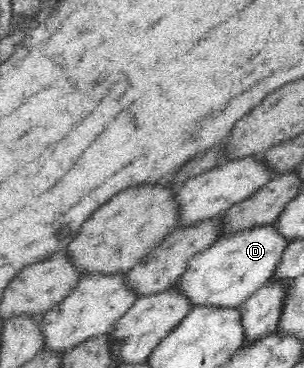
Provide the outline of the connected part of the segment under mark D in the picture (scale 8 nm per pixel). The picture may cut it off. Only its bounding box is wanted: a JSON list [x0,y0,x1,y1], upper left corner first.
[173,224,288,309]

